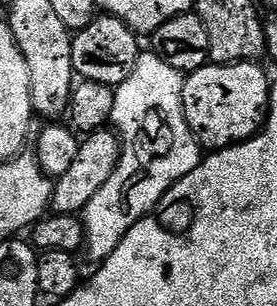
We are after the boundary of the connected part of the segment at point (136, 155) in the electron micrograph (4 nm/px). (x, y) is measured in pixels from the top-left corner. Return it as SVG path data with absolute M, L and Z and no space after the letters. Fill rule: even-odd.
M151 50L142 51L131 78L116 85L111 124L121 138L121 161L83 213L84 251L96 262L112 254L127 230L148 216L175 184L201 164L203 149L183 114L184 85L185 76Z

